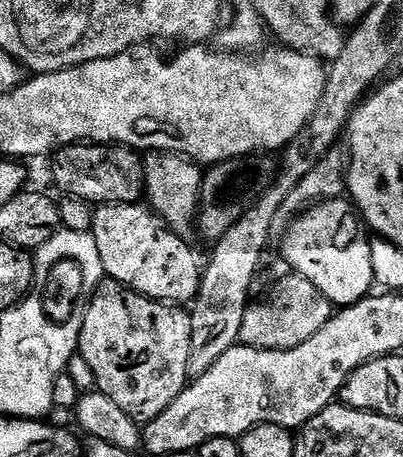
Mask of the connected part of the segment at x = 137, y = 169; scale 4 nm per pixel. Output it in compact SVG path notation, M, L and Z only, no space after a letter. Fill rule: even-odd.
M116 144L62 146L52 155L53 182L62 195L90 204L122 206L137 204L146 197L145 163L138 151Z

